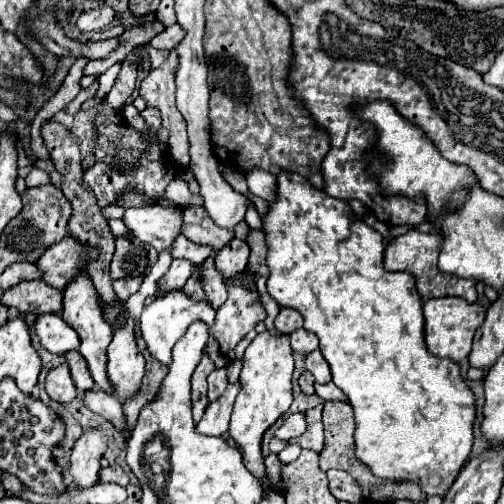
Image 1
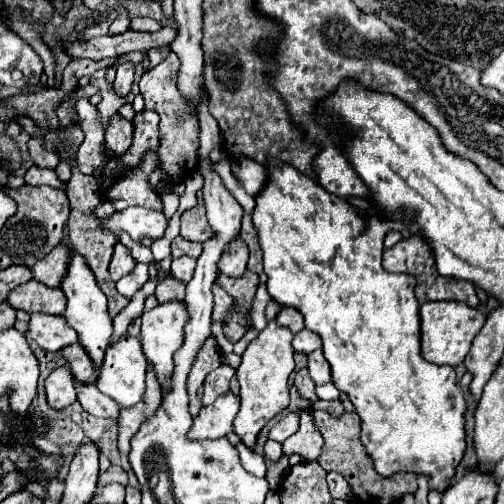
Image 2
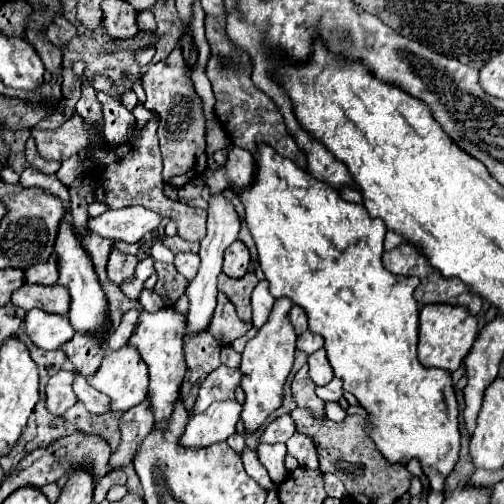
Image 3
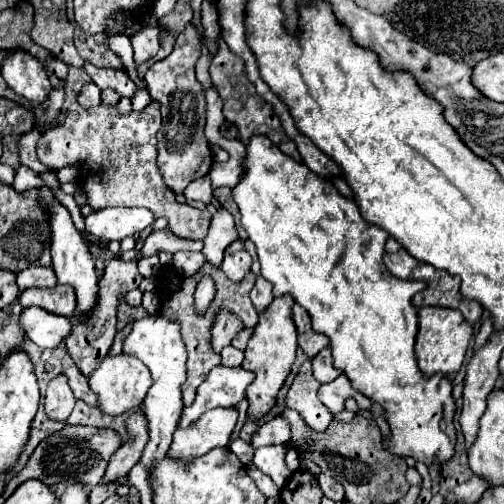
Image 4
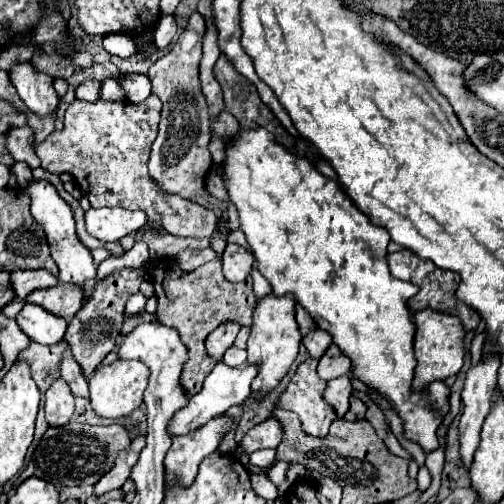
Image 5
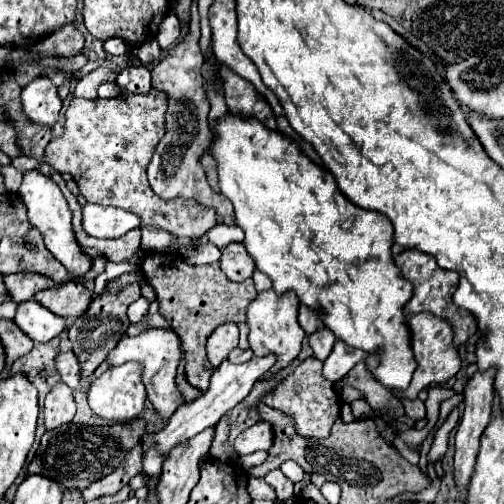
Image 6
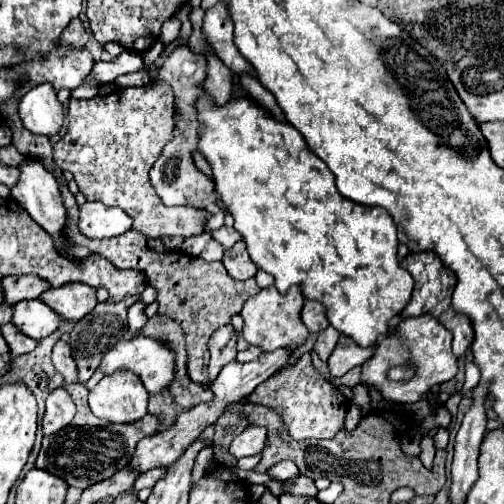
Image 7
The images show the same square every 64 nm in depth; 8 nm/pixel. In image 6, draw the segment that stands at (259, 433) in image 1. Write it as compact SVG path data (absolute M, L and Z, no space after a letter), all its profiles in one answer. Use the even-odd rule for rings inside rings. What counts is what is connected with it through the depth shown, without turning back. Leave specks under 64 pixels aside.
M274 290L260 292L256 296L256 300L248 306L248 328L250 328L248 340L250 340L250 348L252 348L254 356L268 356L268 354L276 356L276 364L260 380L270 380L282 368L290 366L294 362L294 358L300 354L300 344L306 334L296 320L298 306L300 306L300 302L294 292L286 292L286 294L278 296Z

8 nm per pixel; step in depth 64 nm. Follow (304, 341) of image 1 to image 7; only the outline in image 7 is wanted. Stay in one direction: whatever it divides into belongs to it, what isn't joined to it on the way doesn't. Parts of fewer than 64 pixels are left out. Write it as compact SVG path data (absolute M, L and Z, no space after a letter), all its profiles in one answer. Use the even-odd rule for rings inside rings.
M330 326L330 328L326 328L326 330L322 330L320 334L318 334L318 338L316 338L316 342L314 342L314 352L320 356L320 360L322 362L326 362L328 360L328 356L332 354L332 350L334 350L334 346L336 346L336 342L338 342L338 332Z

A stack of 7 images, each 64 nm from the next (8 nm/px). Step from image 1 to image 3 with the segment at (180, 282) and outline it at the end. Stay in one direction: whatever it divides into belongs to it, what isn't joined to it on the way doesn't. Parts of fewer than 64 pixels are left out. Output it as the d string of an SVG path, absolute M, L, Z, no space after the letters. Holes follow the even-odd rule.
M178 254L174 258L174 266L186 280L192 280L192 276L196 276L196 272L198 272L200 258L198 258L198 254Z

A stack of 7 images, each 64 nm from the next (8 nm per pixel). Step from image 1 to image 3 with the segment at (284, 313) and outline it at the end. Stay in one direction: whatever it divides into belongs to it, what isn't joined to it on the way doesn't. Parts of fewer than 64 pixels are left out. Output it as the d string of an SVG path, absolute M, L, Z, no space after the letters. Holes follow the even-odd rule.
M292 306L290 312L288 312L288 320L290 324L294 326L294 332L296 334L302 334L304 330L308 330L308 322L306 322L306 314L300 306Z

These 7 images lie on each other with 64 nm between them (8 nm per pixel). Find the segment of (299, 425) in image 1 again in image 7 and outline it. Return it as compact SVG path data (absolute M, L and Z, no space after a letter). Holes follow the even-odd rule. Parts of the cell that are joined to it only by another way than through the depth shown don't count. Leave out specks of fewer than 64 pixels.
M248 426L242 434L238 434L232 444L230 444L230 452L234 458L244 458L244 456L252 456L264 450L266 446L266 434L268 430L264 426Z

